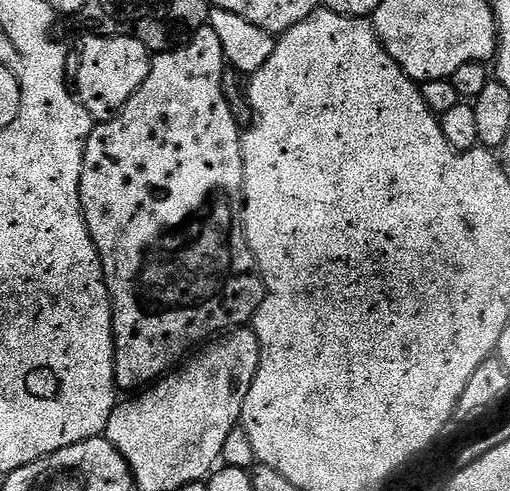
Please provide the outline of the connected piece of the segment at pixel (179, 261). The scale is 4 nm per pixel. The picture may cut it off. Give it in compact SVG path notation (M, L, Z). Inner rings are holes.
M210 26L198 29L188 40L191 41L180 48L175 46L158 53L152 59L151 69L133 94L133 98L129 98L126 106L110 122L96 123L91 137L85 141L79 197L87 230L95 243L103 267L103 280L107 284L108 294L111 295L111 329L115 331L115 383L120 389L139 390L150 385L174 365L171 363L186 350L187 344L195 344L203 339L206 341L216 334L223 334L246 325L254 317L255 309L259 307L259 301L263 299L264 294L260 277L253 267L247 241L243 239L240 221L237 219L237 205L243 194L243 163L239 145L241 124L239 128L234 114L231 113L231 104L223 93L225 61L221 42L218 41L217 34L213 34Z

